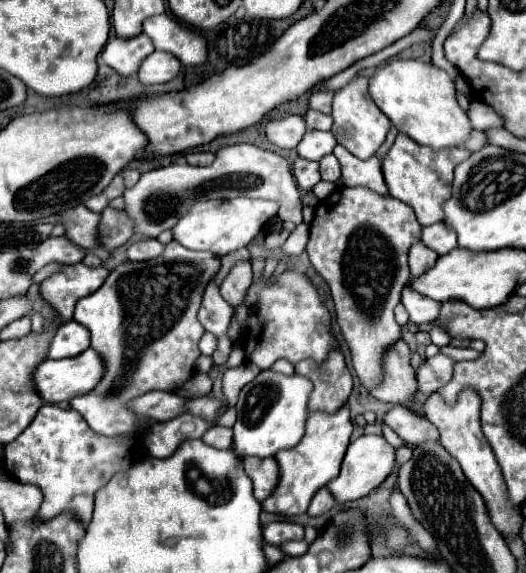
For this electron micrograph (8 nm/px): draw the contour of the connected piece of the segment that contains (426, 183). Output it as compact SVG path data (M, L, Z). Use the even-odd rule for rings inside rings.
M399 133L393 147L383 155L381 159L381 171L385 177L385 185L389 189L389 195L407 203L413 207L417 219L421 225L433 225L443 219L441 203L451 193L451 181L453 181L453 169L467 157L467 149L443 149L443 151L431 151L429 147L419 147L419 143L411 141L407 135Z

